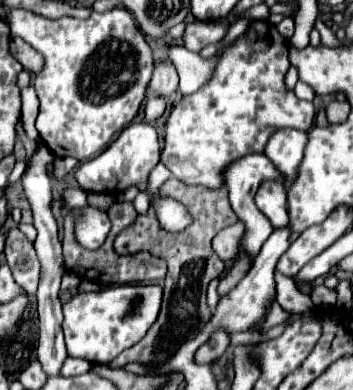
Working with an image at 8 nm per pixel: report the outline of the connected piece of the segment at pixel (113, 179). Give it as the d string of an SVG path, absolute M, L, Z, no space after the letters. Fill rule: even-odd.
M132 123L128 125L120 137L98 157L82 163L76 169L76 183L86 191L86 193L122 193L124 189L138 185L140 191L146 189L148 173L156 163L160 161L160 145L158 145L158 135L156 129L150 123Z

